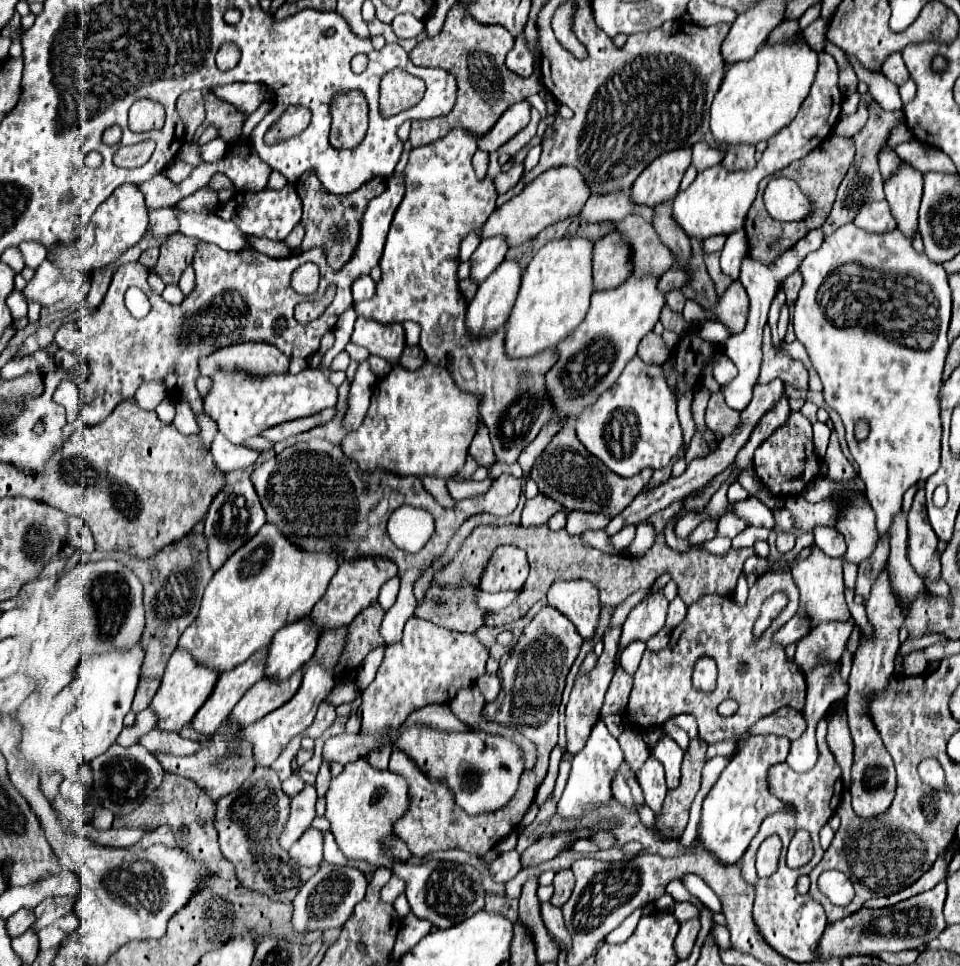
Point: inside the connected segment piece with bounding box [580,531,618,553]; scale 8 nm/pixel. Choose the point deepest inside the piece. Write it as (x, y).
(599, 539)

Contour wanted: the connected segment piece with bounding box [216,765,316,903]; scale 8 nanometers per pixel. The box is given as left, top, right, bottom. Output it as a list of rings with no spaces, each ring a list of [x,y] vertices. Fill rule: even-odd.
[[[256,765],[256,771],[244,785],[222,797],[216,813],[216,829],[220,835],[220,849],[236,869],[236,879],[246,889],[264,893],[272,901],[290,903],[298,889],[314,875],[316,867],[300,867],[280,849],[280,829],[288,819],[290,797],[282,791],[278,775],[270,767]]]

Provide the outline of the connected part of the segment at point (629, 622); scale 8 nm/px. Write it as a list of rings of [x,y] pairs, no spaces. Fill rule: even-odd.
[[[660,591],[644,601],[640,601],[630,611],[630,615],[622,627],[616,667],[620,667],[620,655],[632,641],[648,641],[652,635],[656,635],[664,627],[666,609],[668,609],[668,601],[666,601],[664,593]]]

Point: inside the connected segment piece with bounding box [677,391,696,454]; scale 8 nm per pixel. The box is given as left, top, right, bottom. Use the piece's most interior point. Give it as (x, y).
(684, 412)

